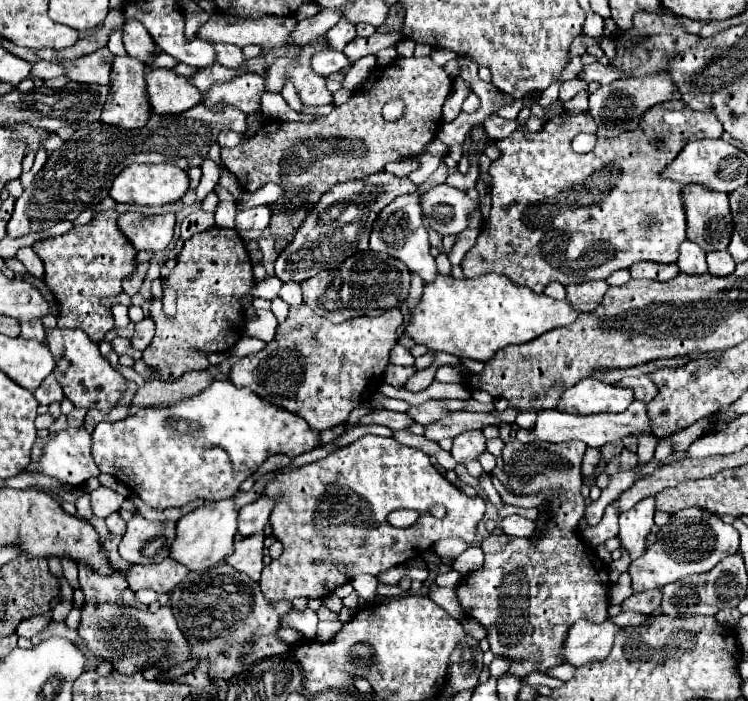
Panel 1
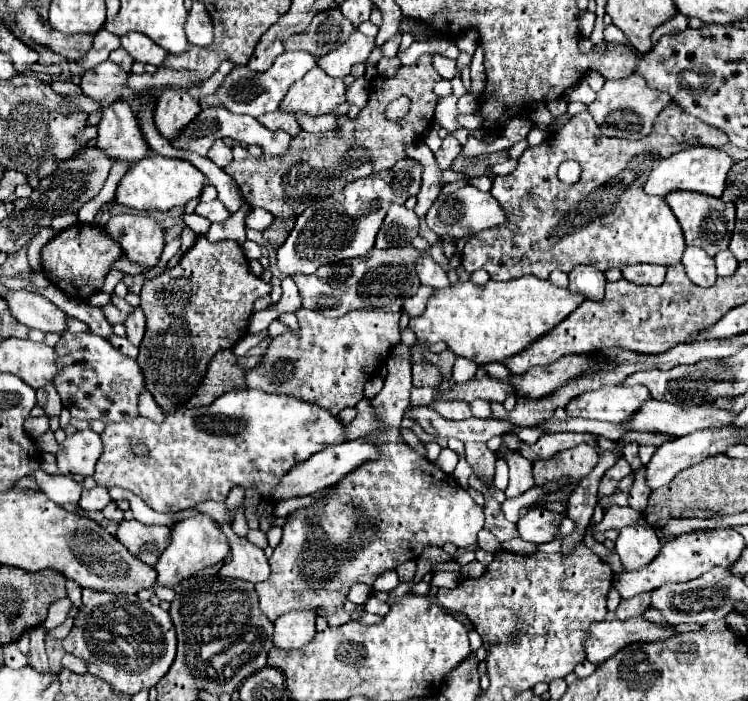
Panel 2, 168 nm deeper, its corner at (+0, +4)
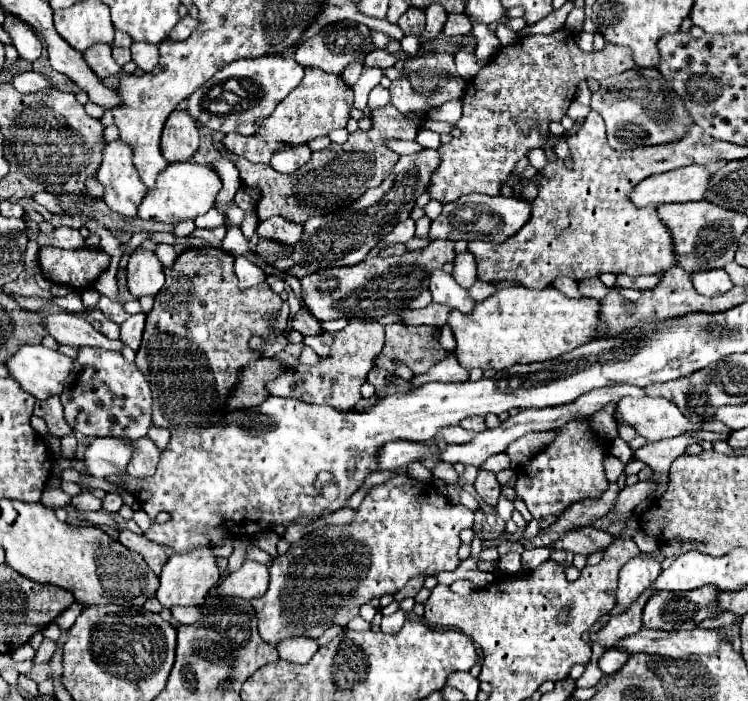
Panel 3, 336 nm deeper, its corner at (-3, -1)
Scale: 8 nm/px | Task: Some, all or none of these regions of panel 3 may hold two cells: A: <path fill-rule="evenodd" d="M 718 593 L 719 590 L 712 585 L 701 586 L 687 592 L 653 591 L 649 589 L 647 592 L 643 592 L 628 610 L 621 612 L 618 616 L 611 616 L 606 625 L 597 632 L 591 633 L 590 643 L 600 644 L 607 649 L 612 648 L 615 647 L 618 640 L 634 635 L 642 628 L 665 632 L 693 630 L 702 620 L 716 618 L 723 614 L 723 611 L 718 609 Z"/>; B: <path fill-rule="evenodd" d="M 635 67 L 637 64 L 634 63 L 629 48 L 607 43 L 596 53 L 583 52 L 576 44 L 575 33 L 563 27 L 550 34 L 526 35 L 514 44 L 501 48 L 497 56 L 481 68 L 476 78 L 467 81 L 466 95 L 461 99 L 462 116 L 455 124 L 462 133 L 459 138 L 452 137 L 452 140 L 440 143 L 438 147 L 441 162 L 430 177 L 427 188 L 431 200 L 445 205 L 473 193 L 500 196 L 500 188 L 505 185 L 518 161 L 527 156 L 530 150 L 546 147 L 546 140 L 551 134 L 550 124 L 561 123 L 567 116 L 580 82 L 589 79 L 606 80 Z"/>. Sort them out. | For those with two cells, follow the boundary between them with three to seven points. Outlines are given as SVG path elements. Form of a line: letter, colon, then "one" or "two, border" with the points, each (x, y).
A: two, border (652, 590), (641, 611), (642, 627)
B: one

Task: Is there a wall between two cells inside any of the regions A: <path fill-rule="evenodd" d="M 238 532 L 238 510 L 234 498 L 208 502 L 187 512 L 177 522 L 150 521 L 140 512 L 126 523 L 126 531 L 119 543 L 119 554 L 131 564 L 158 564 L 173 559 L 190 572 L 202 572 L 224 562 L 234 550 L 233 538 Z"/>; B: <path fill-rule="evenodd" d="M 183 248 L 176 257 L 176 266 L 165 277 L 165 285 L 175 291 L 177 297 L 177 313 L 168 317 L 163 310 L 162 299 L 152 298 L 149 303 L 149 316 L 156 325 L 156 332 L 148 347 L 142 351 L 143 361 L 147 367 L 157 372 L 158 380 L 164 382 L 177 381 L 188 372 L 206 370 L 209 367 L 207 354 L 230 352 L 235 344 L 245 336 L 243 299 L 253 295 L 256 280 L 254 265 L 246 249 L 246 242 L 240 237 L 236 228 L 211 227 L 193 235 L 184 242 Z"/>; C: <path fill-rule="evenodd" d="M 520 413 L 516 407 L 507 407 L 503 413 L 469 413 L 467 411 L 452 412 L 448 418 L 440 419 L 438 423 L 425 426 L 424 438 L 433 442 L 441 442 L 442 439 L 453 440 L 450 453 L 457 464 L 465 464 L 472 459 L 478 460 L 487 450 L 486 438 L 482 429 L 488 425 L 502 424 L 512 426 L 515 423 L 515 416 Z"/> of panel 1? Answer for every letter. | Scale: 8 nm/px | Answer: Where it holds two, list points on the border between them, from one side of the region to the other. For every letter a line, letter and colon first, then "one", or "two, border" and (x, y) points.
A: two, border (176, 522), (174, 539), (168, 553), (169, 557)
B: one
C: two, border (481, 431), (477, 429), (467, 430), (452, 439)

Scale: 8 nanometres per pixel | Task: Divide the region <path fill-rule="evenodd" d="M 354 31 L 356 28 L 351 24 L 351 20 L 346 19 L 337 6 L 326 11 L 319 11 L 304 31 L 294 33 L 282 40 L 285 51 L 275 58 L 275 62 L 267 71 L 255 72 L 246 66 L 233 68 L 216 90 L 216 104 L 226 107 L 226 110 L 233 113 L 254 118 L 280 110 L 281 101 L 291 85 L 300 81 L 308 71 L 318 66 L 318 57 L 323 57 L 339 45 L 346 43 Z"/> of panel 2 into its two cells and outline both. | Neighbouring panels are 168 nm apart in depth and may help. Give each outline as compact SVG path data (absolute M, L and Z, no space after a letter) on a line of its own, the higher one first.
M334 6L316 13L304 31L287 36L282 44L285 51L307 51L318 58L346 43L354 31L356 28L351 20L346 19L339 8Z
M284 51L282 55L275 58L275 62L265 72L251 71L246 66L233 68L216 90L215 102L233 113L254 118L280 110L281 101L285 98L291 85L300 81L308 71L317 67L317 61L318 58L308 54L307 51Z

